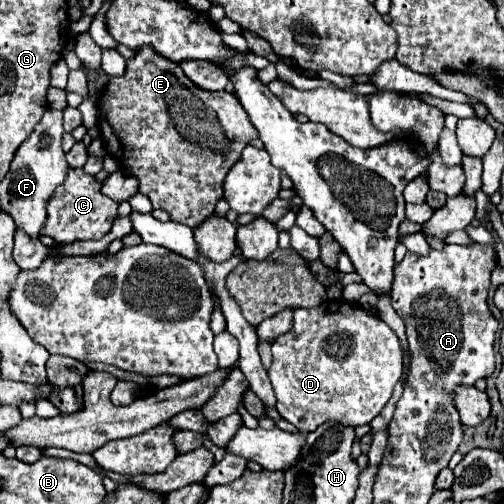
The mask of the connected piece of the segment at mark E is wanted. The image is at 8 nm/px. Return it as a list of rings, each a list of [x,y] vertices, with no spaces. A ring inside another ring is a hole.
[[[148,46],[142,48],[140,52],[136,52],[136,56],[126,62],[126,72],[124,72],[122,76],[110,78],[108,86],[104,88],[104,92],[102,92],[102,96],[100,96],[98,110],[100,110],[98,128],[100,128],[102,140],[104,140],[106,152],[108,152],[114,160],[118,160],[120,166],[122,166],[126,172],[134,174],[134,176],[140,180],[140,192],[150,198],[150,202],[152,202],[154,208],[166,210],[166,212],[172,216],[172,220],[176,220],[176,222],[180,222],[180,224],[186,224],[186,226],[190,226],[190,228],[196,228],[196,224],[200,224],[200,220],[208,218],[208,216],[214,212],[216,202],[222,198],[222,192],[224,192],[222,186],[224,186],[224,178],[226,178],[228,170],[230,170],[232,164],[240,158],[240,152],[244,150],[244,146],[248,146],[248,142],[258,136],[258,134],[256,134],[256,128],[254,128],[252,122],[248,120],[248,114],[244,112],[242,104],[238,102],[238,98],[236,98],[234,94],[228,94],[228,92],[224,92],[224,90],[220,90],[220,92],[206,92],[206,90],[196,88],[196,86],[186,78],[186,74],[182,72],[180,66],[176,66],[174,62],[170,62],[170,60],[166,60],[164,56],[156,54],[156,52],[154,52],[152,48],[148,48]]]

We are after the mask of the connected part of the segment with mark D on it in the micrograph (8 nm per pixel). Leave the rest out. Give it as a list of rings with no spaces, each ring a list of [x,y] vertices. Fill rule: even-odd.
[[[328,300],[316,308],[296,310],[292,328],[272,342],[272,364],[268,368],[276,396],[276,410],[300,432],[314,432],[328,420],[336,420],[348,426],[362,426],[372,422],[390,400],[400,374],[402,348],[396,334],[380,318],[346,300]]]

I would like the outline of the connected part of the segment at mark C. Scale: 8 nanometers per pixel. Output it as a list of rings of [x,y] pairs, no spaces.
[[[70,168],[64,184],[56,188],[52,200],[48,200],[48,216],[40,234],[54,238],[58,244],[100,240],[102,236],[106,236],[118,216],[118,202],[104,196],[100,188],[102,184],[94,176],[86,174],[82,168]]]

